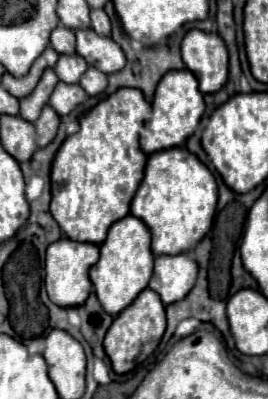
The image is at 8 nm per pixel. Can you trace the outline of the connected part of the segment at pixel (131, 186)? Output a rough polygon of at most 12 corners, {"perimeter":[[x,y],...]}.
{"perimeter":[[118,88],[52,162],[50,212],[102,244],[144,176],[152,106]]}

